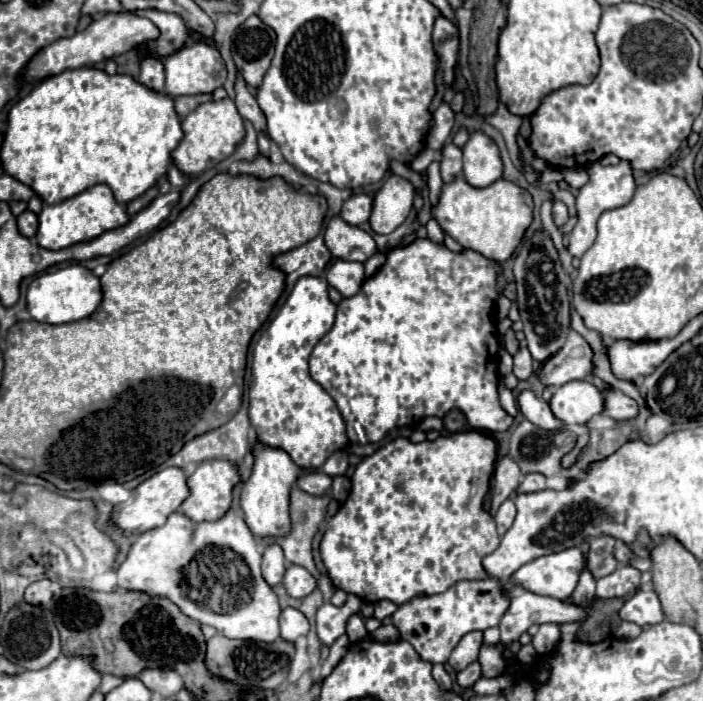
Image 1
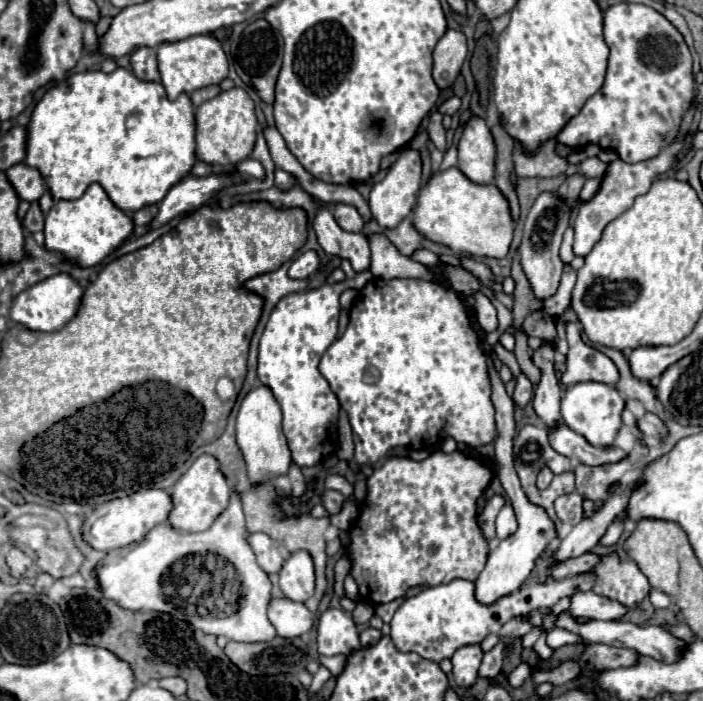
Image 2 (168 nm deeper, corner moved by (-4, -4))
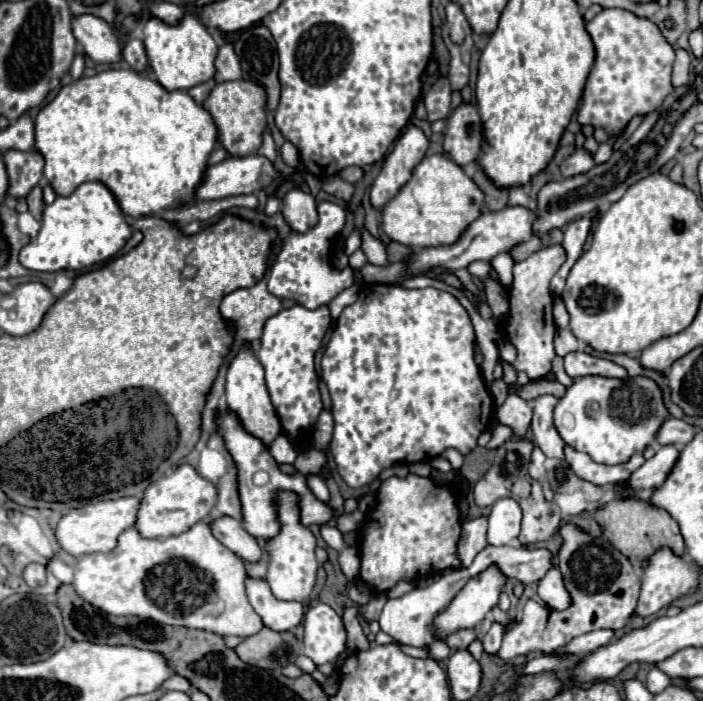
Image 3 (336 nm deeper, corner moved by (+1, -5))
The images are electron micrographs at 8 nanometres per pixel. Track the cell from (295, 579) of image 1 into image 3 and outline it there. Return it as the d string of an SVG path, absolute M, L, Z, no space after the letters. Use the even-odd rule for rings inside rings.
M276 491L276 511L278 511L280 531L278 535L270 537L264 547L264 551L270 553L266 581L274 597L284 601L304 601L306 597L310 597L316 583L316 571L318 571L318 559L314 553L316 537L306 525L300 523L300 497L294 491Z

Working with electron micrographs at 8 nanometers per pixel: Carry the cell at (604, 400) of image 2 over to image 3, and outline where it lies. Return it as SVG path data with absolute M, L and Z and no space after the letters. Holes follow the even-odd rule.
M642 375L636 381L630 377L580 377L568 387L554 409L554 425L564 443L604 465L620 465L630 461L634 453L644 453L656 441L656 433L668 417L662 389L656 381Z

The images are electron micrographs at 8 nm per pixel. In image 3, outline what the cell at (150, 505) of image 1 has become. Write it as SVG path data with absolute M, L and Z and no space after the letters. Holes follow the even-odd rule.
M122 497L122 499L114 499L114 501L98 501L98 503L88 503L84 507L72 509L70 513L66 513L56 527L56 541L60 543L60 547L64 551L68 551L70 555L86 555L86 553L108 553L110 549L114 549L118 535L132 527L136 521L136 513L138 513L138 499L136 497Z

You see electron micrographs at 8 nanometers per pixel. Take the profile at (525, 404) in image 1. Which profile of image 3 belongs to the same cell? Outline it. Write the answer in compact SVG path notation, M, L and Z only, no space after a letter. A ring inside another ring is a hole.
M566 447L564 453L566 453L566 463L570 465L570 469L580 479L590 481L594 485L608 485L608 483L622 485L646 461L642 455L634 455L626 465L598 465L598 463L590 461L590 457L586 457L586 453L578 453L570 447Z

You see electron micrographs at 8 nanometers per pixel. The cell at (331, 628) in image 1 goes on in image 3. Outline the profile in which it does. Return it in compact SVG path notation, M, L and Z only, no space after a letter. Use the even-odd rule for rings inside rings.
M316 603L304 613L304 655L316 665L336 661L346 649L346 629L342 617L328 605Z

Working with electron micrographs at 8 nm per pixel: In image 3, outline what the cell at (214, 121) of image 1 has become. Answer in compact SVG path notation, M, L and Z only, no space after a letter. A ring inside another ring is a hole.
M246 79L218 83L204 101L204 109L212 115L220 131L220 141L232 155L248 155L260 149L266 129L266 91L262 85Z

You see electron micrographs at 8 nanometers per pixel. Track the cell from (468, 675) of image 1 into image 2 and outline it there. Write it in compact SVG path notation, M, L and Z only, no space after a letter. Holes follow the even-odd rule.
M499 642L493 650L489 650L483 656L483 662L479 666L479 678L495 680L503 668L503 658L505 658L505 646L503 646L503 642Z

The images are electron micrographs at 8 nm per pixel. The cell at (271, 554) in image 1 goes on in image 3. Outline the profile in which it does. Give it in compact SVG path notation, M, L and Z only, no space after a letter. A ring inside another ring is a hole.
M220 515L210 521L210 529L214 537L238 557L252 561L252 563L260 559L262 547L256 543L254 537L250 537L250 533L246 533L246 529L242 529L242 523L238 519Z

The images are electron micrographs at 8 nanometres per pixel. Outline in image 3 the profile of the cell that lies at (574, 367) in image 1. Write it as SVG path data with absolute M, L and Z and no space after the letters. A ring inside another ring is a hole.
M568 353L564 357L564 371L570 377L586 377L586 375L602 375L602 377L618 377L624 379L628 373L622 365L608 361L604 357L594 357L588 353Z

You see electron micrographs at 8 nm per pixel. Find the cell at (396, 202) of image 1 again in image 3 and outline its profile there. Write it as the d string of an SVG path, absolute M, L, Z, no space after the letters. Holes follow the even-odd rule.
M412 123L406 125L372 183L370 201L376 209L382 209L382 205L386 205L386 201L390 201L398 193L398 189L406 185L414 165L418 165L418 161L422 161L422 157L426 155L428 145L430 141L420 127Z

